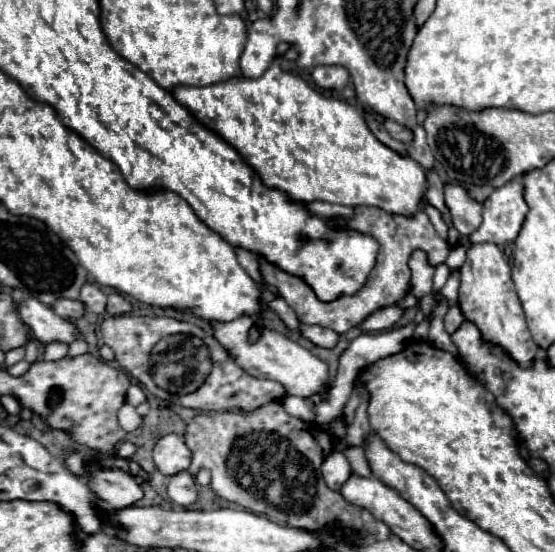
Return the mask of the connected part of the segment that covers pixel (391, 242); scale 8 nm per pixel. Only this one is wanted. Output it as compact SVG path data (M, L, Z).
M356 206L354 208L354 218L328 218L326 222L328 222L330 228L340 228L342 226L342 228L356 230L360 234L370 234L380 244L376 266L372 268L366 284L356 294L352 294L352 296L342 294L340 298L336 298L332 302L322 302L322 300L318 300L314 290L300 276L288 274L284 270L280 270L276 264L268 262L264 256L258 256L260 272L262 272L262 278L266 280L266 284L270 284L278 290L278 296L282 296L286 300L286 304L298 314L300 324L306 324L306 326L318 324L318 326L332 328L338 334L344 334L346 330L364 322L378 308L394 306L398 300L402 300L408 294L408 290L410 290L408 258L410 258L414 248L426 250L432 266L442 264L448 256L448 242L442 240L432 230L432 224L430 224L428 216L424 214L424 210L418 210L414 216L402 216L402 214L388 214L388 212L384 212L376 206Z

